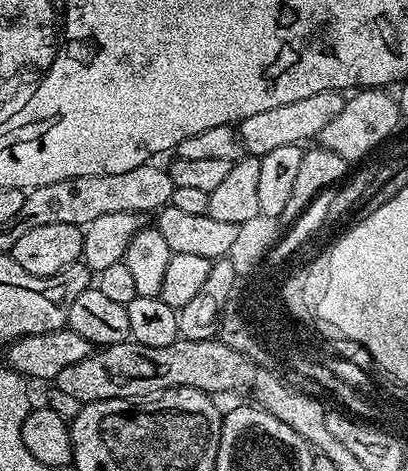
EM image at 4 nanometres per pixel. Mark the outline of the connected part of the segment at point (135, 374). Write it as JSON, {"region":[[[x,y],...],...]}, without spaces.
{"region":[[[178,339],[171,347],[143,347],[138,341],[128,340],[118,345],[107,345],[90,352],[87,359],[79,359],[79,363],[71,363],[71,367],[63,367],[55,379],[55,388],[66,395],[72,395],[83,403],[102,401],[103,399],[127,399],[128,397],[146,397],[158,393],[161,389],[169,389],[173,385],[190,385],[202,389],[210,395],[231,393],[236,388],[245,390],[255,379],[250,360],[227,346],[220,339],[212,341],[187,341]]]}

